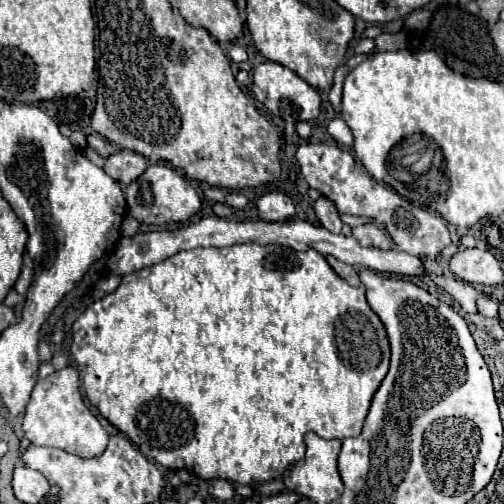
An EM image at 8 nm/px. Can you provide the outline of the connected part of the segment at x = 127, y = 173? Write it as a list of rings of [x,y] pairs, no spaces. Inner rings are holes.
[[[119,150],[119,152],[115,152],[113,156],[107,158],[103,168],[121,186],[127,186],[145,172],[147,160],[141,154],[135,154],[131,150]]]

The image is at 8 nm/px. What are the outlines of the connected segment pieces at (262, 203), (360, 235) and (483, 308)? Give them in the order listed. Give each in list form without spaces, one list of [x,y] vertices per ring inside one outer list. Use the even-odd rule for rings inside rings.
[[[267,192],[257,202],[259,218],[265,222],[285,222],[295,216],[295,204],[281,192]]]
[[[361,224],[353,228],[353,236],[359,240],[361,246],[375,246],[375,248],[391,248],[391,240],[383,228],[377,228],[375,224]]]
[[[481,296],[477,300],[477,306],[479,306],[479,314],[481,316],[487,316],[487,318],[495,318],[497,316],[497,304],[493,300],[489,300],[487,296]]]

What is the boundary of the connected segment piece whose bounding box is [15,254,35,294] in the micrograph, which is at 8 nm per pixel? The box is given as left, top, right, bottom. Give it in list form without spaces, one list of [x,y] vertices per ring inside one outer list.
[[[25,254],[23,256],[23,268],[21,268],[21,276],[19,276],[19,280],[17,280],[17,284],[15,284],[15,290],[19,292],[19,294],[25,294],[27,292],[27,288],[29,288],[29,284],[31,284],[31,280],[33,280],[33,260],[31,260],[31,256],[29,254]]]

